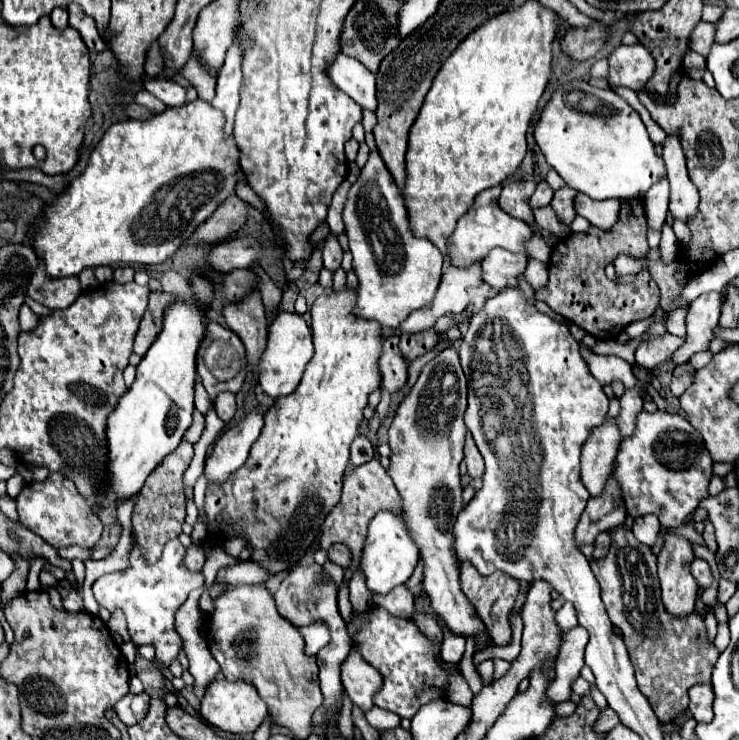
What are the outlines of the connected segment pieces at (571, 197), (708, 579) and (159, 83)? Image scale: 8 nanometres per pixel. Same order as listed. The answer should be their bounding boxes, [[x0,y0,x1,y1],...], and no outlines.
[[551,187,577,223],[691,559,713,589],[145,79,187,107]]

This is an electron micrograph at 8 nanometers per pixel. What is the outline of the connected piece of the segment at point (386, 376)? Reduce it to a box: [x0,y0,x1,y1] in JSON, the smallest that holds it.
[379,335,407,395]

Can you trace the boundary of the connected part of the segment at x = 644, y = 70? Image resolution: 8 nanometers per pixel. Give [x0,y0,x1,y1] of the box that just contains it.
[609,43,655,91]

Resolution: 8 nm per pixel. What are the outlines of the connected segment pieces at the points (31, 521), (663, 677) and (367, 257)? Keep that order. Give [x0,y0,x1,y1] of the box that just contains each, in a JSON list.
[[15,473,103,549],[591,527,719,723],[343,151,443,329]]

